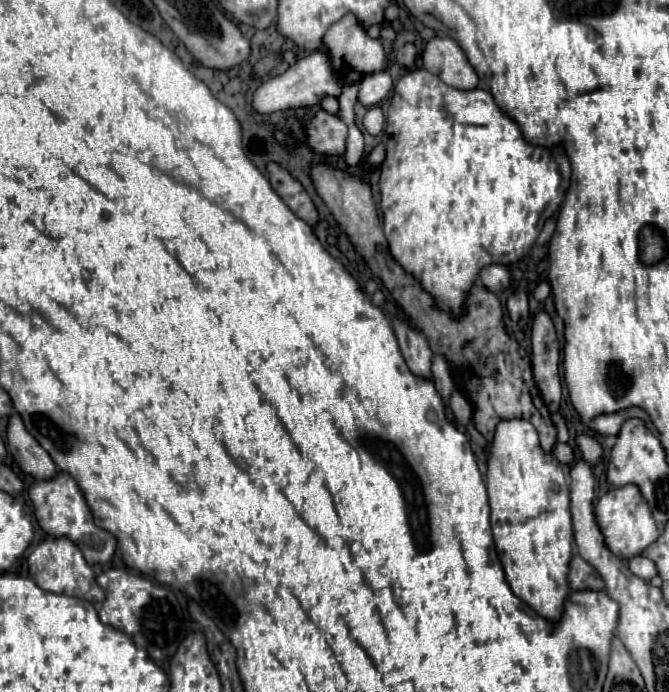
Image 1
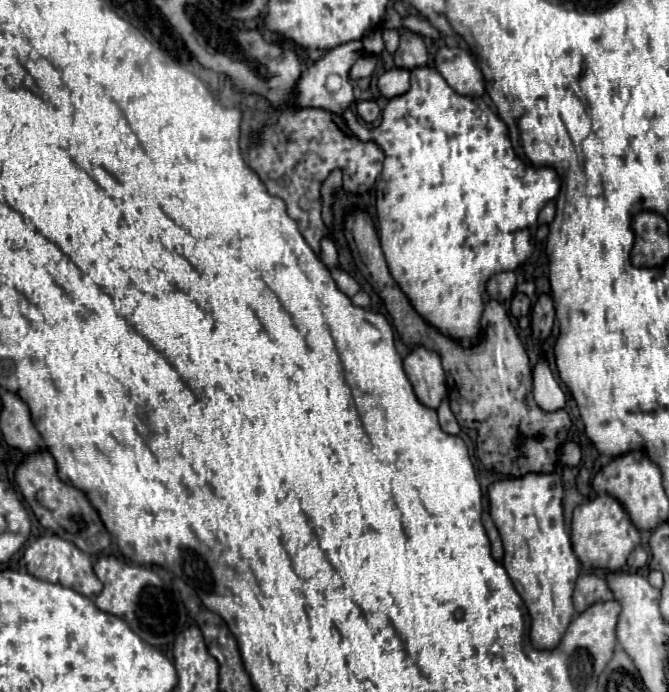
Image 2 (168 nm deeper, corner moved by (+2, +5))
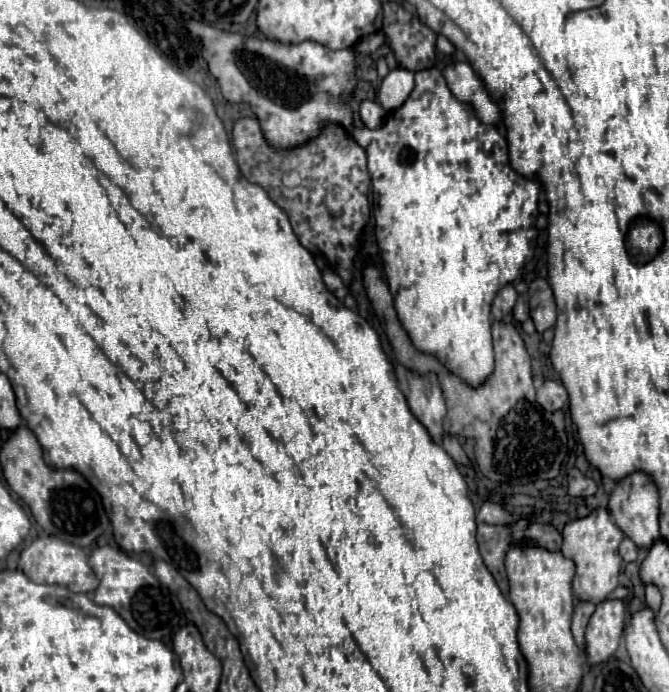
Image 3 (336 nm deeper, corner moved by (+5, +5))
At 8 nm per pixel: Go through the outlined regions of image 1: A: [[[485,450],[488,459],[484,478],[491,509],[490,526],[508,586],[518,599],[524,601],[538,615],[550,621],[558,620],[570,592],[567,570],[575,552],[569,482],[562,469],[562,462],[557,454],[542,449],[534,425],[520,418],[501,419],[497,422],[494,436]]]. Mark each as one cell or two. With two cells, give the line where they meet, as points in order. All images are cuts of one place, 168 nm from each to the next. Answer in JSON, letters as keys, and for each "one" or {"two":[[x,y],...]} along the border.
{"A":"one"}

